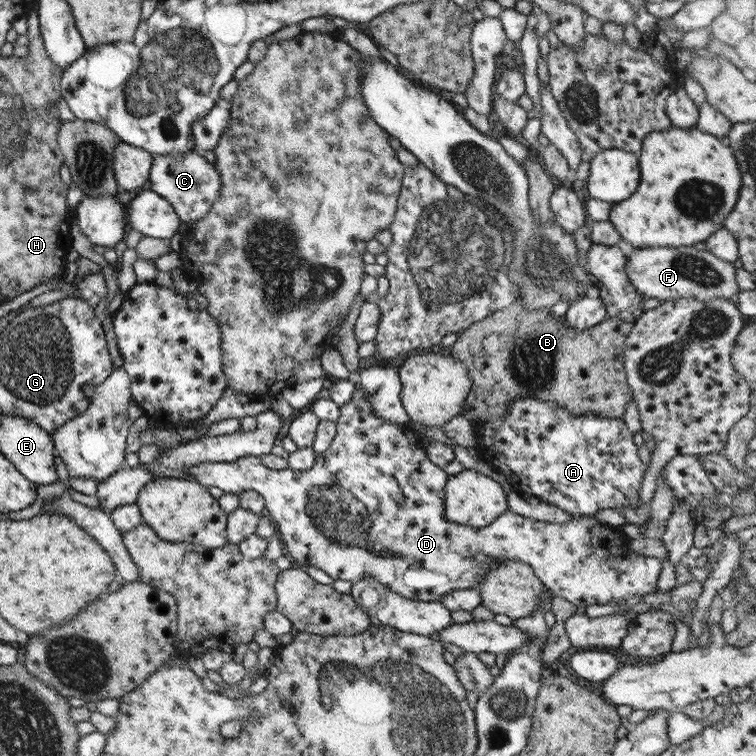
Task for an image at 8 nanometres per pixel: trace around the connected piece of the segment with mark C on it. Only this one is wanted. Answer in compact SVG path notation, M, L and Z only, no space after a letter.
M193 151L175 156L152 156L151 160L147 187L166 200L177 219L181 223L193 223L206 216L220 190L215 165Z

